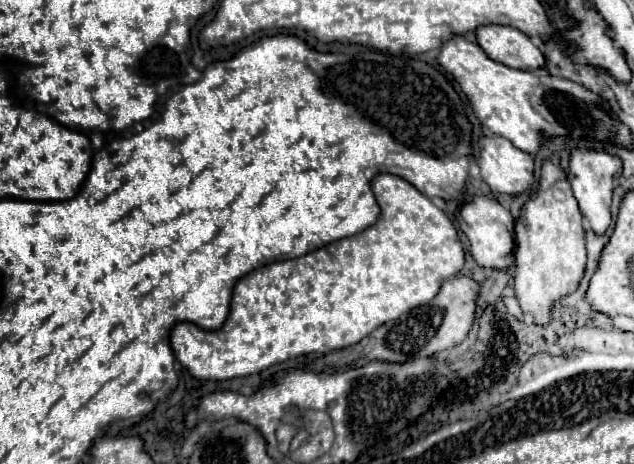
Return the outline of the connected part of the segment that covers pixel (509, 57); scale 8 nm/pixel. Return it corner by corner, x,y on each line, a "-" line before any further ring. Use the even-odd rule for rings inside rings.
481,26
477,42
491,60
517,70
539,70
545,66
543,52
517,28
511,26

